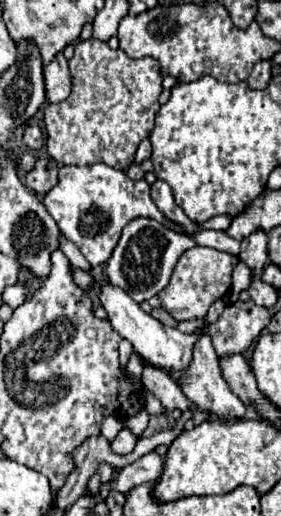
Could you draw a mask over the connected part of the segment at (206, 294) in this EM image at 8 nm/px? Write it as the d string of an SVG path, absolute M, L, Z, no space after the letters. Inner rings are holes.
M203 246L189 248L179 258L179 262L173 270L171 282L165 286L165 290L159 292L161 308L165 308L177 322L203 318L207 314L209 306L229 292L231 272L233 272L235 262L237 262L237 258L227 254L227 252L219 252L219 250L203 248Z

